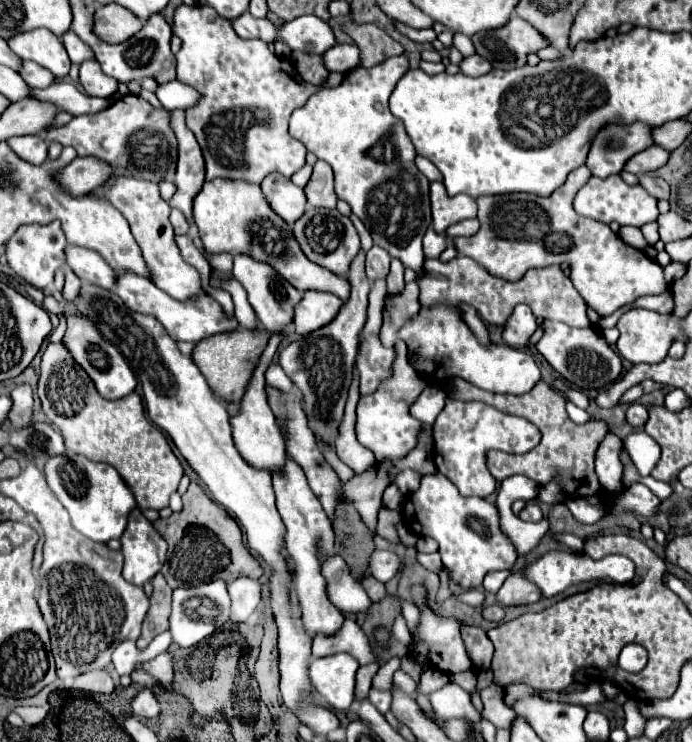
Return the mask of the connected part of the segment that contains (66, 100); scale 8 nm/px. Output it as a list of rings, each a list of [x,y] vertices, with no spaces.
[[[55,81],[47,89],[29,87],[29,95],[41,101],[53,101],[61,111],[69,111],[73,115],[97,113],[109,106],[109,99],[90,97],[81,93],[73,83]]]

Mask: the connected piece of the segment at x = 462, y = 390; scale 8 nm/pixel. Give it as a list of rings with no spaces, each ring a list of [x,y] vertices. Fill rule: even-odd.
[[[453,379],[449,395],[455,399],[461,399],[461,401],[483,401],[503,413],[513,413],[513,415],[525,417],[539,427],[543,437],[541,437],[541,443],[537,447],[533,447],[531,451],[521,453],[521,455],[509,455],[509,453],[501,453],[501,451],[489,453],[489,471],[497,481],[503,481],[517,473],[537,481],[539,485],[549,483],[551,479],[559,479],[563,491],[571,497],[589,495],[589,483],[597,483],[593,461],[595,461],[595,451],[597,451],[599,443],[603,441],[605,433],[609,431],[607,423],[605,421],[591,421],[585,425],[573,423],[565,411],[567,399],[561,393],[557,393],[551,385],[547,385],[543,379],[525,395],[499,395],[499,393],[483,391],[463,379]]]

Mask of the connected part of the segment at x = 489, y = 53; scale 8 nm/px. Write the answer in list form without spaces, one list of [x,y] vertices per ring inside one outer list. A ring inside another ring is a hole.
[[[511,17],[509,23],[495,31],[475,33],[475,49],[495,69],[517,69],[527,65],[527,55],[547,47],[549,41],[525,19]]]

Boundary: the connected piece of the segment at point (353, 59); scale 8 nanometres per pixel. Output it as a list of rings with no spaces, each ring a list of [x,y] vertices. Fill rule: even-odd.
[[[335,43],[335,47],[331,47],[329,51],[323,53],[323,61],[325,61],[325,67],[329,71],[345,73],[345,71],[351,71],[351,69],[355,69],[359,65],[361,51],[359,51],[357,45]]]

